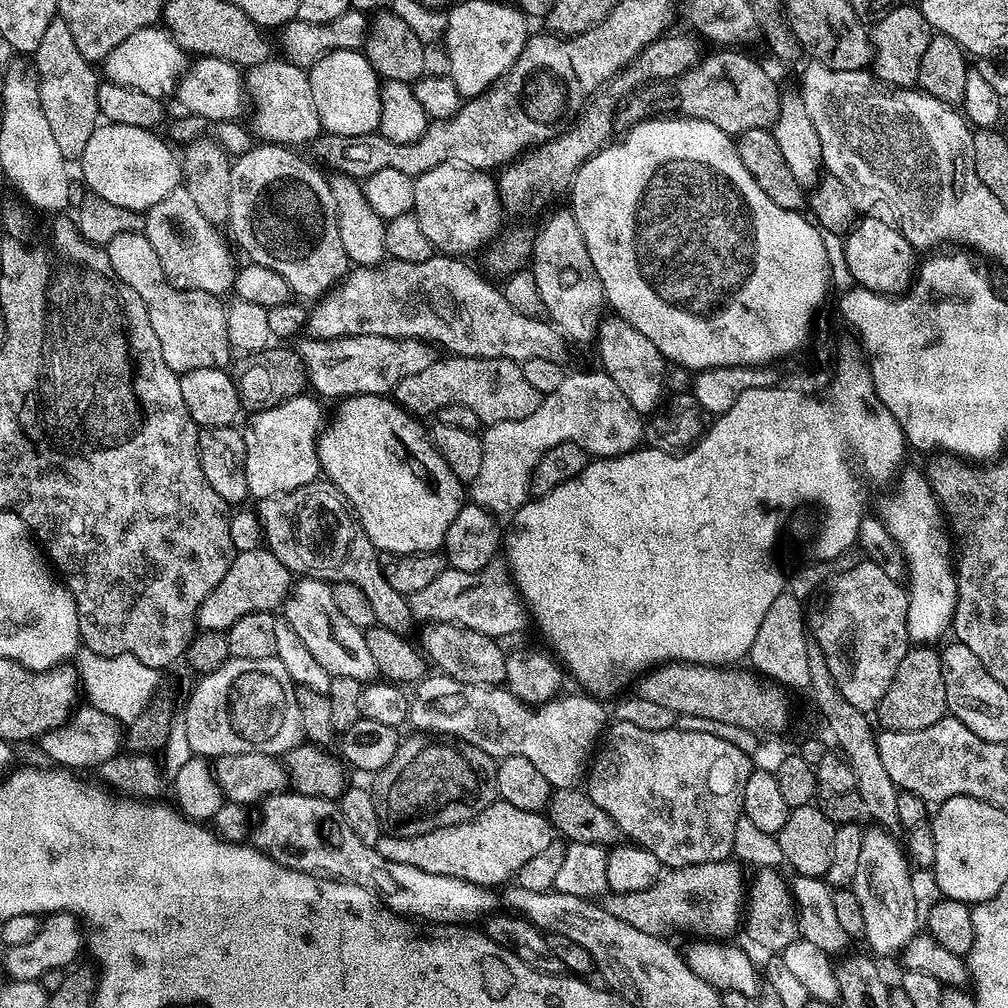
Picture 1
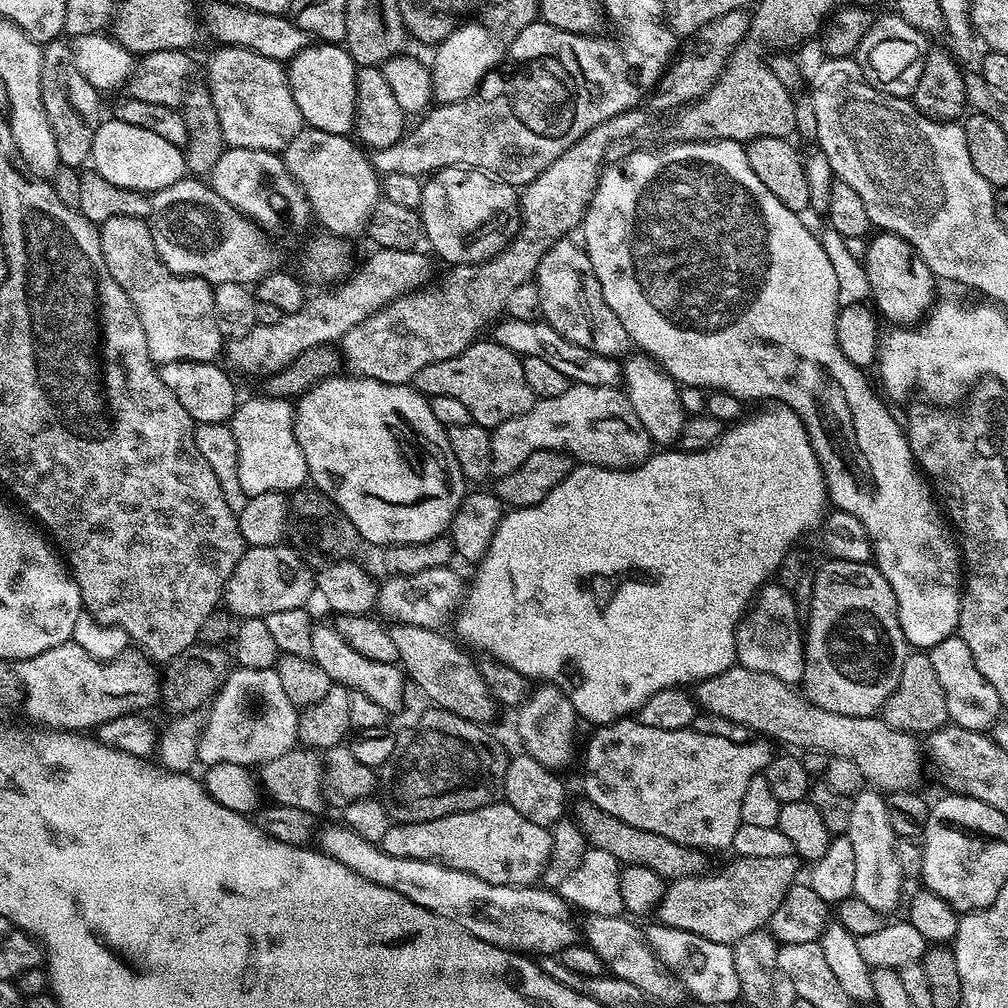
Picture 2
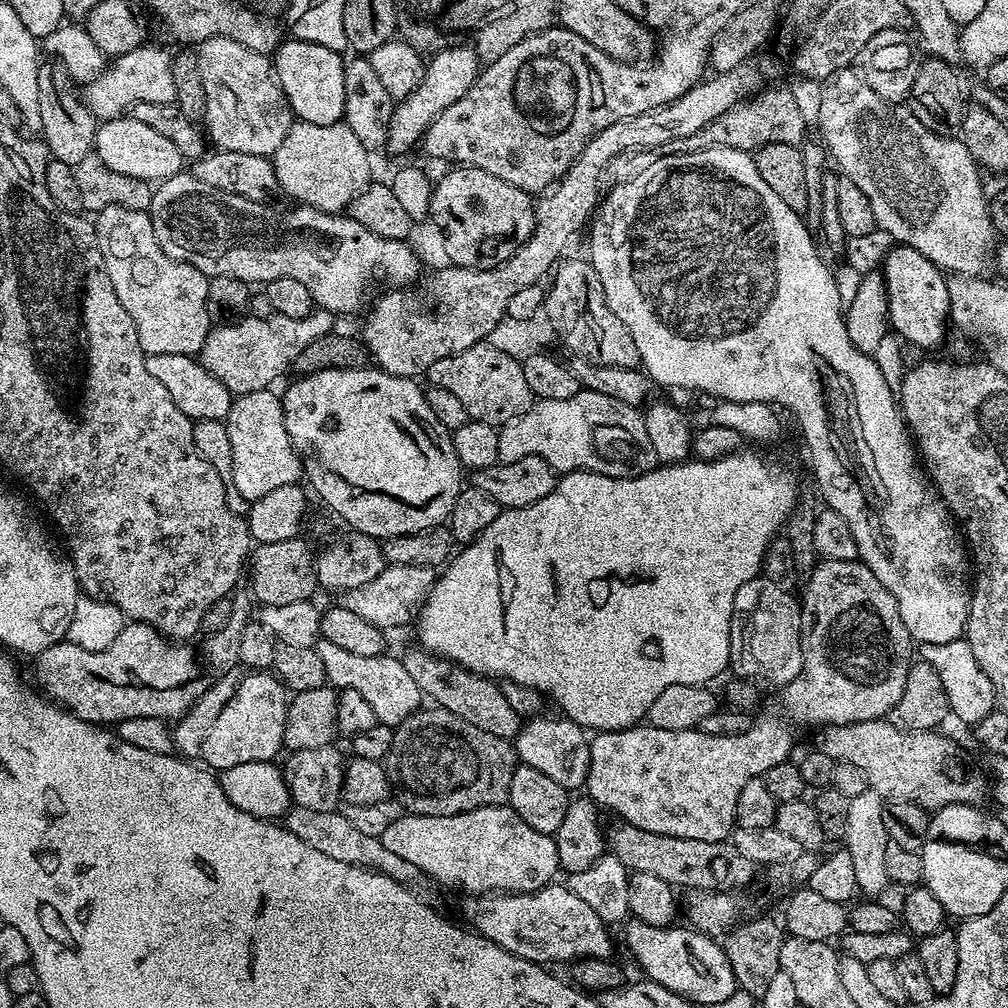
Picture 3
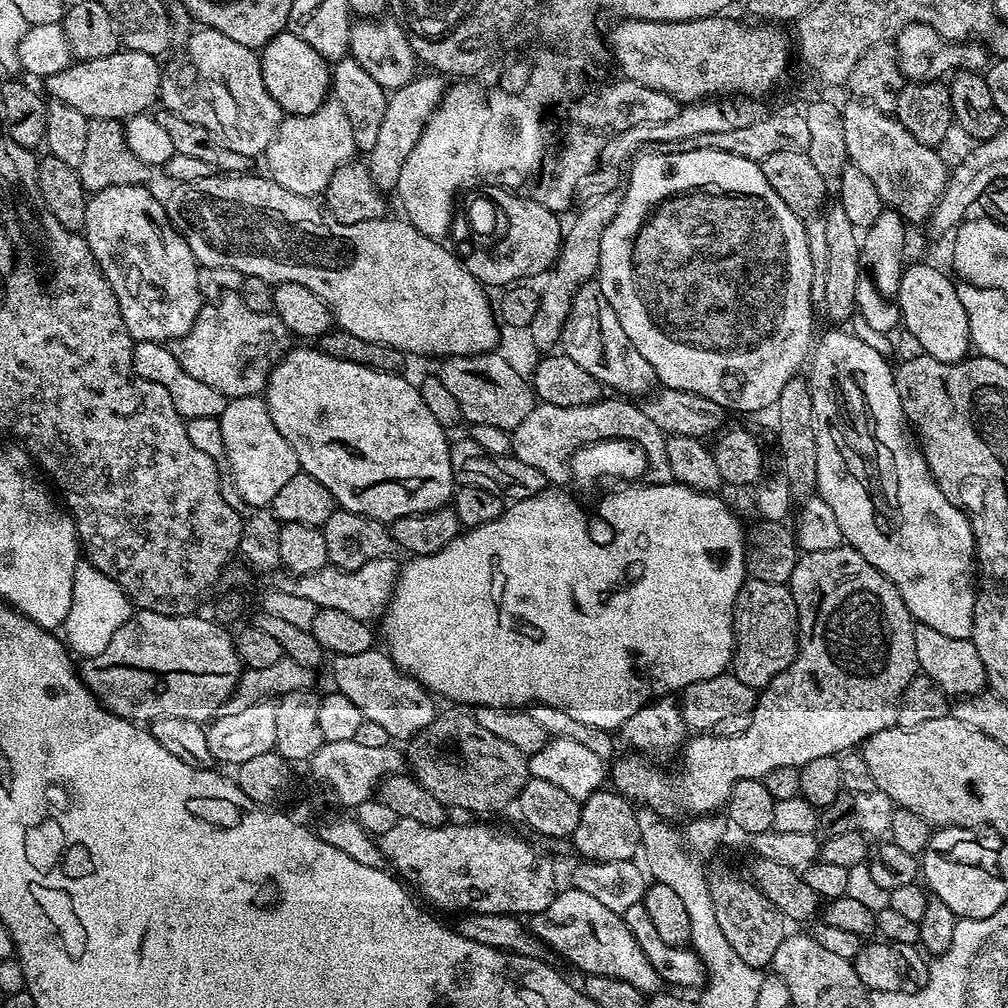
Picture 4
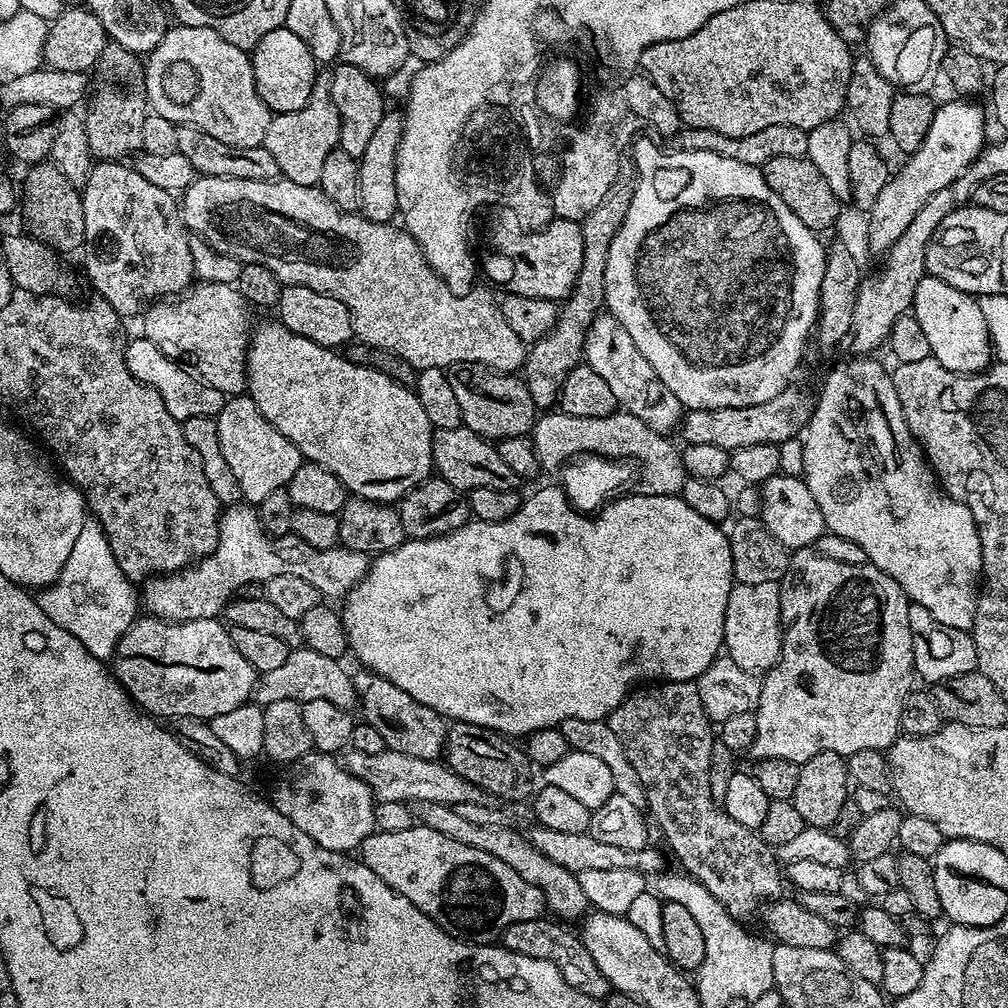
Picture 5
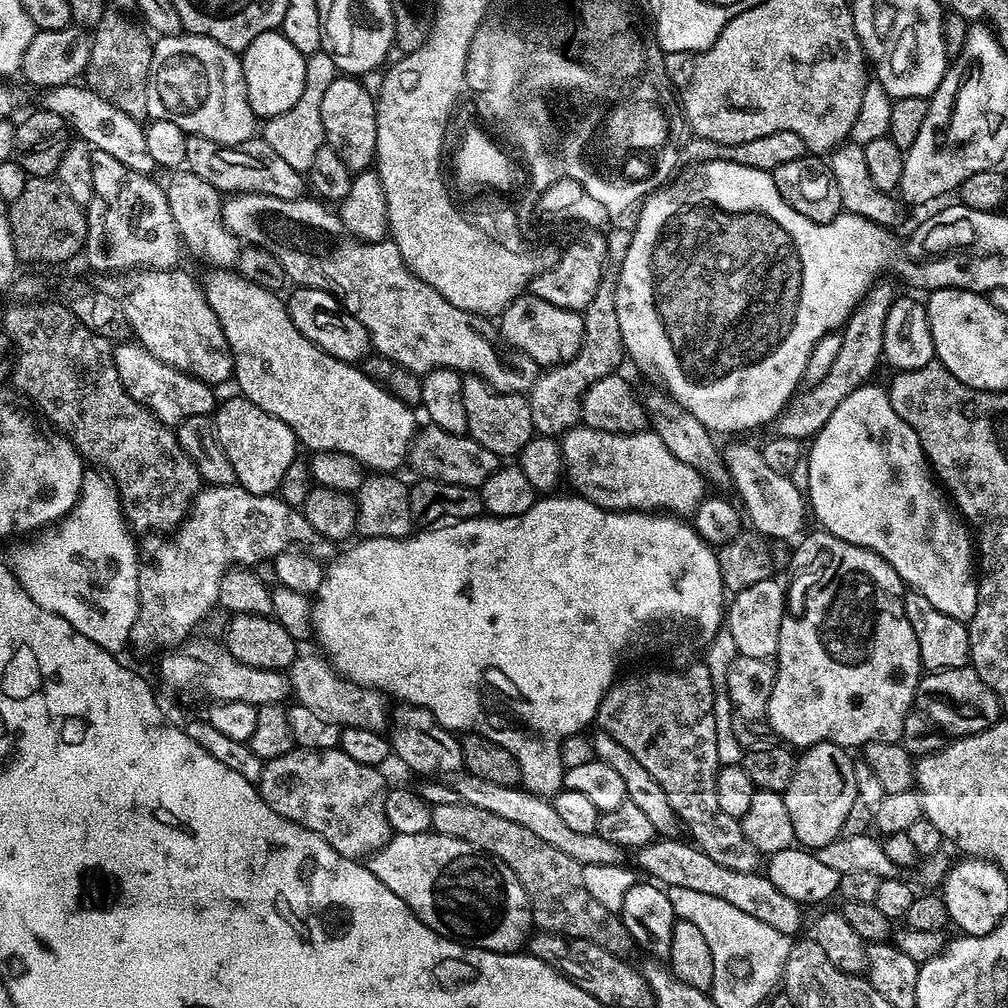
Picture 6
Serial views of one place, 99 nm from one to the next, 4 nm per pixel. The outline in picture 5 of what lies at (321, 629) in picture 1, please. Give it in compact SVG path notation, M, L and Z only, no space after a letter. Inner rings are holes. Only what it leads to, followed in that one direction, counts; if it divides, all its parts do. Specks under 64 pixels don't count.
M367 670L355 673L356 691L358 693L359 711L364 711L363 719L382 734L385 749L402 754L410 754L410 758L426 758L435 760L444 751L444 739L448 736L448 724L445 717L430 710L430 706L422 706L406 690L398 690L394 682L377 676Z

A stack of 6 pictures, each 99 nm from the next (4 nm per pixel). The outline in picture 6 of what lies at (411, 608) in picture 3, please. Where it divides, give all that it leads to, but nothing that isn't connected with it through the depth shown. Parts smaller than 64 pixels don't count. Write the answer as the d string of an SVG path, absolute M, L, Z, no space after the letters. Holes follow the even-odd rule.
M236 484L217 488L205 487L196 495L192 511L188 513L175 535L163 538L161 535L152 534L139 541L138 618L134 618L131 643L140 648L161 647L162 650L185 643L193 635L192 627L202 623L204 615L212 607L217 607L218 586L229 569L237 566L257 566L256 564L262 563L263 560L271 562L278 554L291 548L304 552L319 562L331 561L338 552L333 541L327 540L322 534L318 534L318 530L314 530L314 526L310 526L300 508L286 505L276 494L250 494L250 490Z

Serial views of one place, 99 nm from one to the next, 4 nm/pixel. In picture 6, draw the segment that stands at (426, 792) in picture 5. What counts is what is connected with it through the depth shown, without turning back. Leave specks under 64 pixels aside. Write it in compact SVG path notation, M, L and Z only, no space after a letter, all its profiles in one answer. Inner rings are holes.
M456 774L450 780L452 789L460 795L461 801L470 806L479 806L482 810L490 810L490 814L498 814L498 818L507 818L509 822L518 822L526 830L531 830L542 842L550 842L562 854L570 854L582 866L585 864L614 864L618 860L616 845L606 842L597 832L577 834L566 826L558 812L554 810L551 799L530 793L523 786L511 788L498 786L498 782L486 782L486 778L478 778L467 774Z

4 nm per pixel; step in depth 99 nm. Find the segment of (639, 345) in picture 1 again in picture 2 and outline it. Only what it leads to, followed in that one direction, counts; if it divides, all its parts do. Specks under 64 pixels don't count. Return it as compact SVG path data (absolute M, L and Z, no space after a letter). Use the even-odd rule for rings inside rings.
M639 350L625 355L622 360L622 391L634 414L638 414L638 422L642 422L646 434L650 434L653 445L672 446L679 441L686 419L684 400L680 397L682 388L657 360Z

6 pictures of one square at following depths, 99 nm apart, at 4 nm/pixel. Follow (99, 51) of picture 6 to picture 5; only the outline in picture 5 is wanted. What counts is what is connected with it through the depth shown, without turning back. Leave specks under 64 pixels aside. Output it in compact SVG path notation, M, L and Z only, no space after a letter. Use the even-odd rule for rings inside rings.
M111 42L104 45L95 71L100 72L104 80L121 80L124 89L100 88L91 93L92 109L86 112L84 125L86 138L90 138L90 150L97 161L123 161L124 156L131 157L143 149L142 126L146 115L146 97L144 94L144 69L137 53L126 50Z

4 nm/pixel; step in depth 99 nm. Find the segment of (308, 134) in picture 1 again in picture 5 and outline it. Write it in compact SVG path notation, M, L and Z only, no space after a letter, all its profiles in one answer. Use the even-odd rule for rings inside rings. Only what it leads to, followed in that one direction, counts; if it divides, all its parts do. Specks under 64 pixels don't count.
M176 24L175 26L169 27L168 33L162 38L162 42L158 42L158 46L154 46L154 50L147 53L146 63L143 65L143 69L146 104L153 113L160 115L162 118L169 119L172 124L177 126L181 124L194 126L198 130L210 134L210 138L218 138L218 142L226 142L226 146L242 146L243 148L249 148L250 146L263 145L264 139L266 138L266 126L270 126L274 113L271 108L266 106L266 102L262 102L262 98L258 94L249 53L243 48L234 46L234 42L226 42L226 38L222 38L222 34L218 34L214 30L203 28L202 26Z

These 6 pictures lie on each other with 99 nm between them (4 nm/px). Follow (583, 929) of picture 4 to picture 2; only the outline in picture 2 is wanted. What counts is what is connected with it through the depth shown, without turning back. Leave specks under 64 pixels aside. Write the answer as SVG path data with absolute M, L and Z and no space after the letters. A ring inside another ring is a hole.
M343 822L328 824L320 832L319 851L350 866L354 874L362 874L378 886L393 888L418 906L452 920L462 930L470 930L482 942L490 942L521 954L555 956L574 942L573 909L555 891L543 886L491 884L474 874L454 870L434 860L411 860L386 854L379 844L366 842L362 834L350 830Z

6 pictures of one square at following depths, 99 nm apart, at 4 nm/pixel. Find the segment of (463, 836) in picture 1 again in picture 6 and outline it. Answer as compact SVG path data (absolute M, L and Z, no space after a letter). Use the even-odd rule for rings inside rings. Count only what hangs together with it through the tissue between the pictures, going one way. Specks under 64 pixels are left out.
M434 831L393 835L388 843L367 857L366 867L430 930L448 940L458 940L491 952L515 953L525 947L533 931L532 903L510 866L485 856L470 842Z

